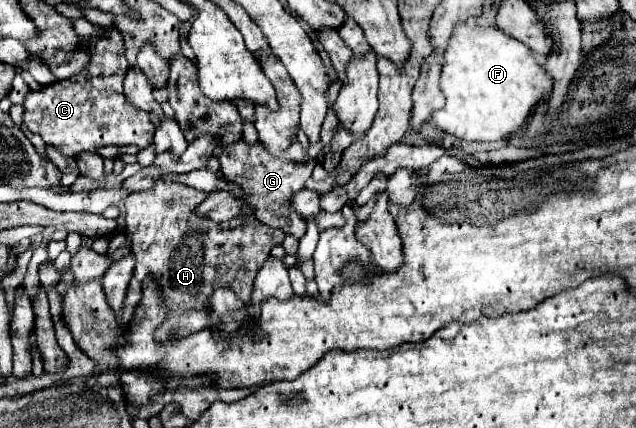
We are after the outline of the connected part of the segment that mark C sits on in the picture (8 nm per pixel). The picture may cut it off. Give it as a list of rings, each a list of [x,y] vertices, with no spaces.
[[[115,27],[107,31],[107,39],[85,39],[91,53],[89,75],[47,85],[37,93],[31,91],[23,103],[25,125],[67,157],[75,157],[81,151],[95,151],[99,145],[137,145],[145,149],[153,143],[155,125],[151,127],[149,115],[135,109],[123,97],[123,79],[129,69],[123,37]]]

